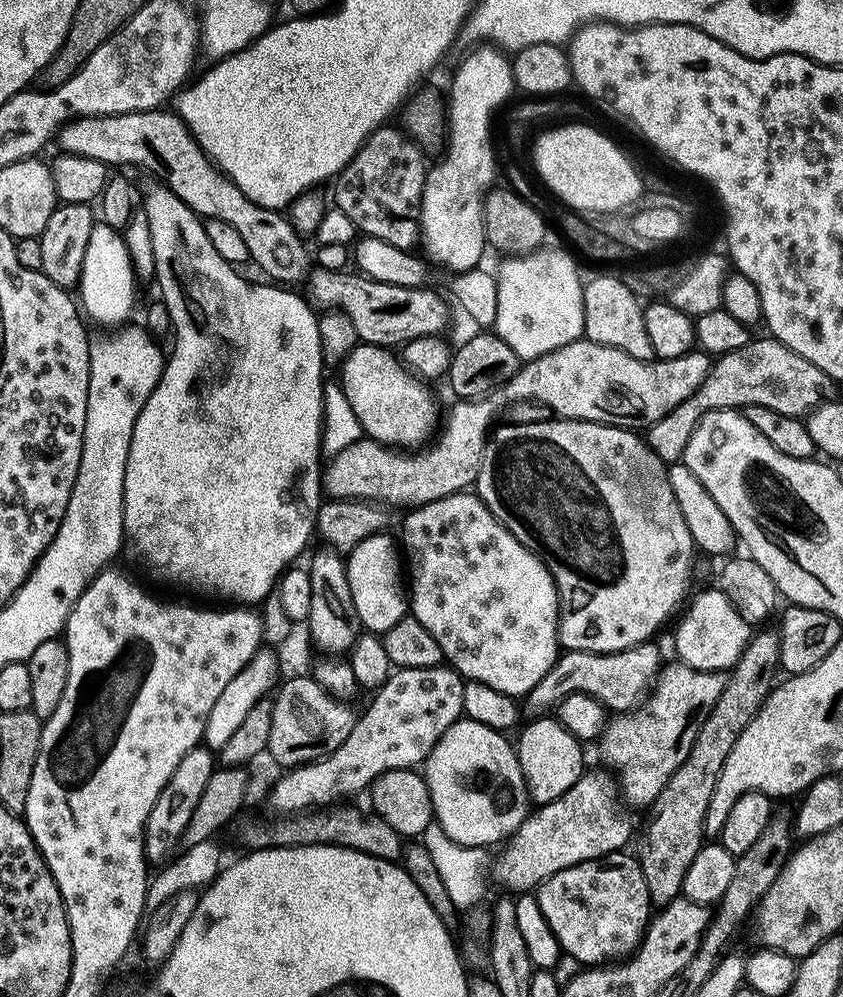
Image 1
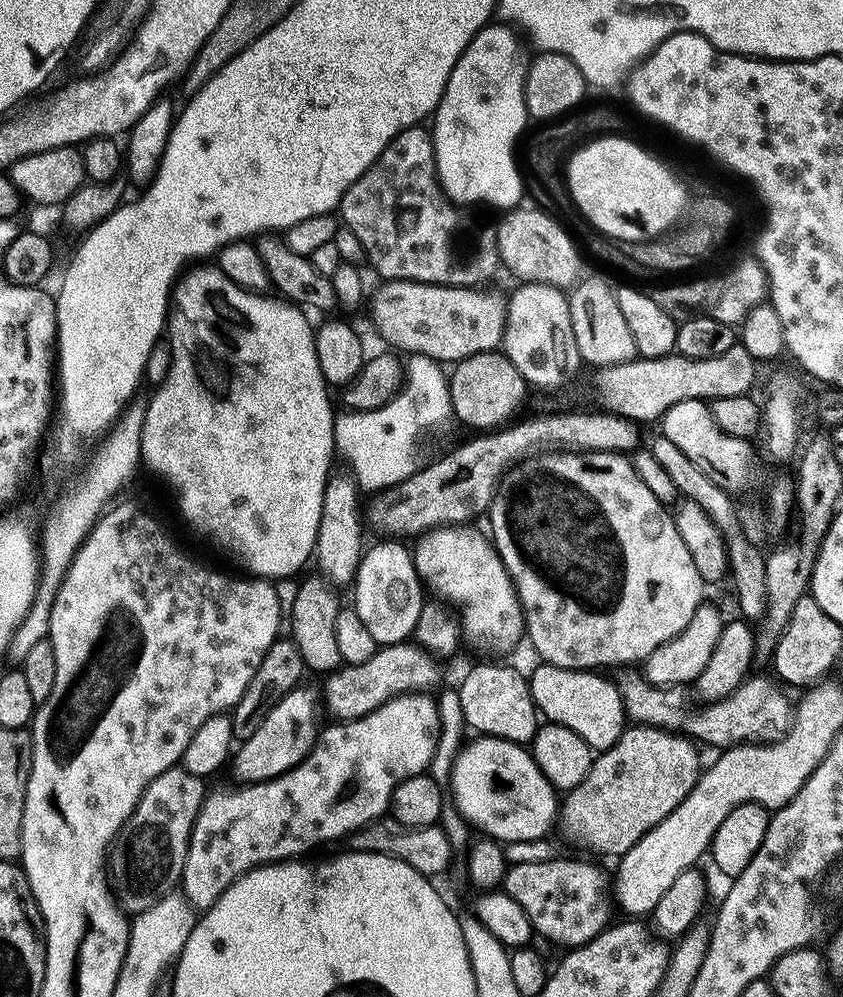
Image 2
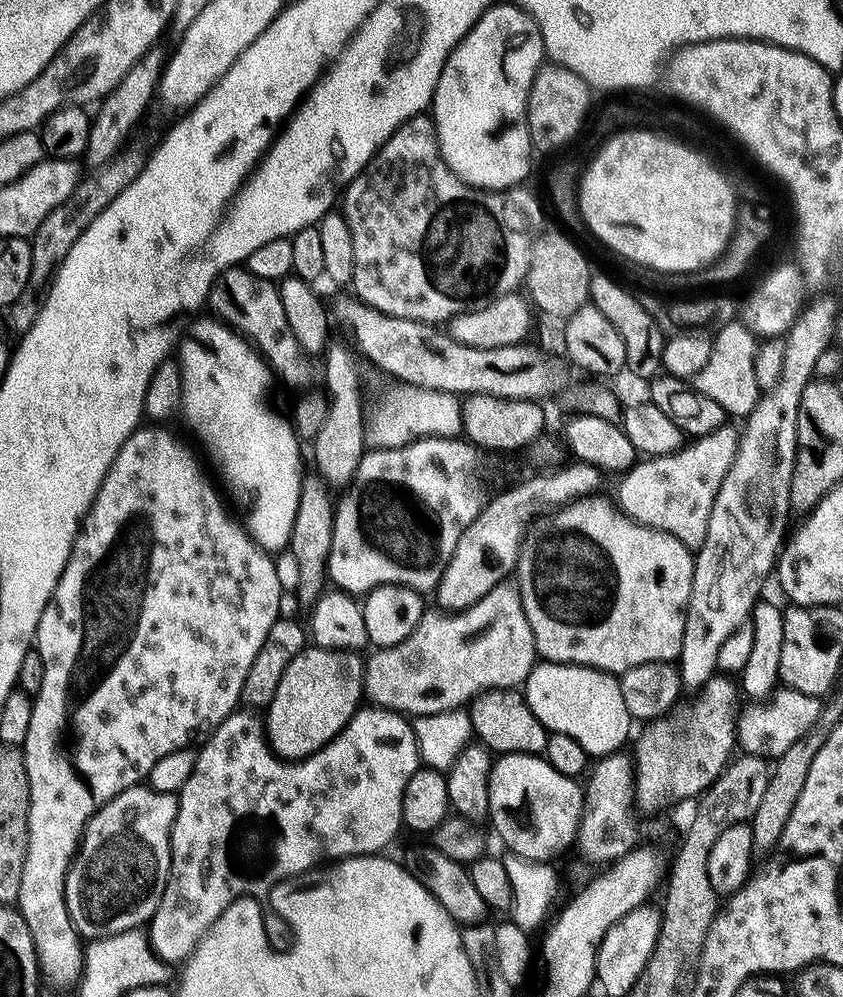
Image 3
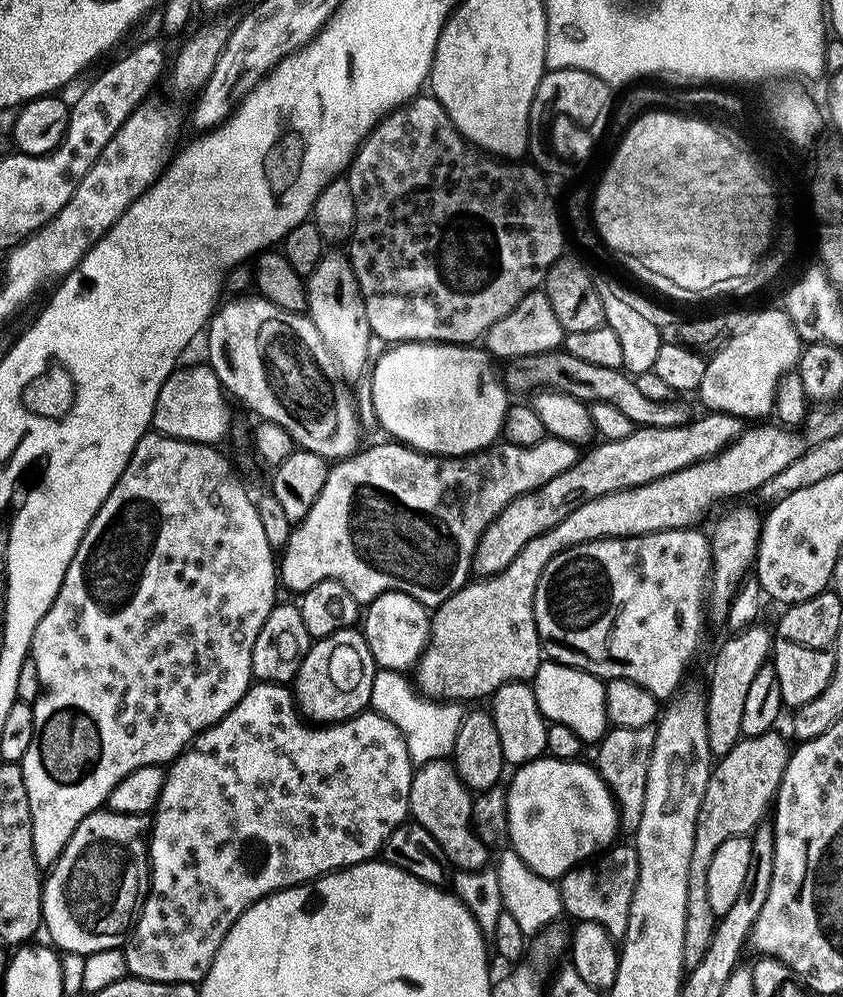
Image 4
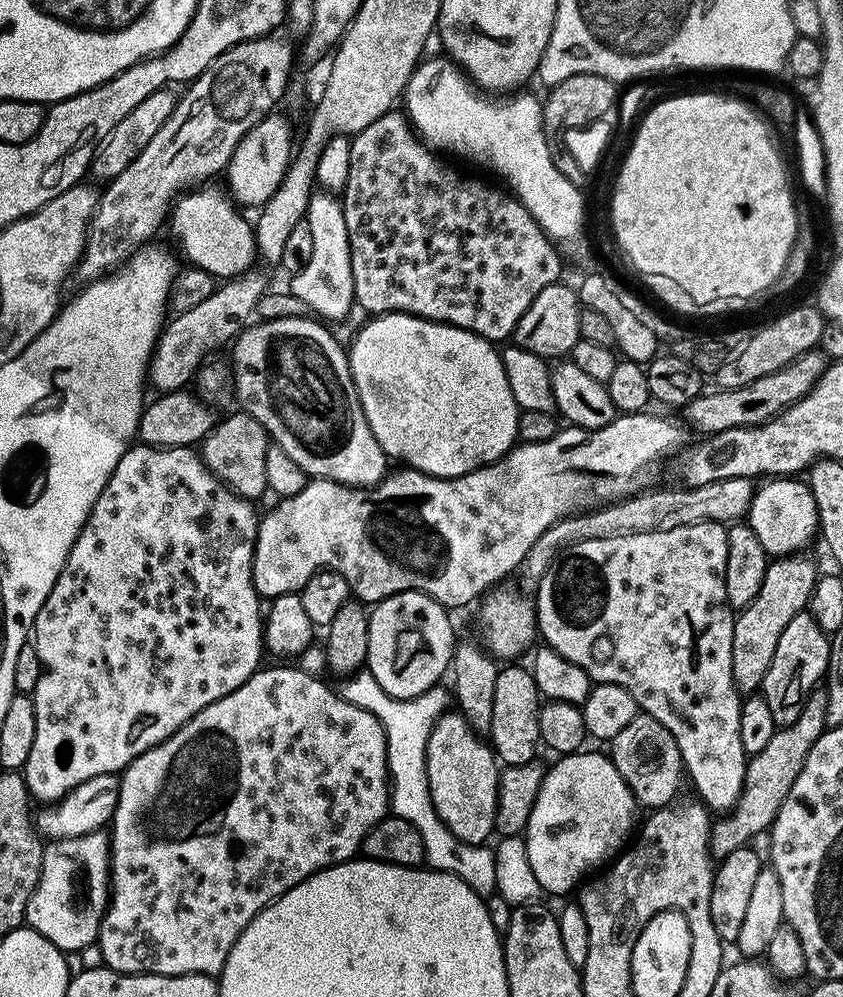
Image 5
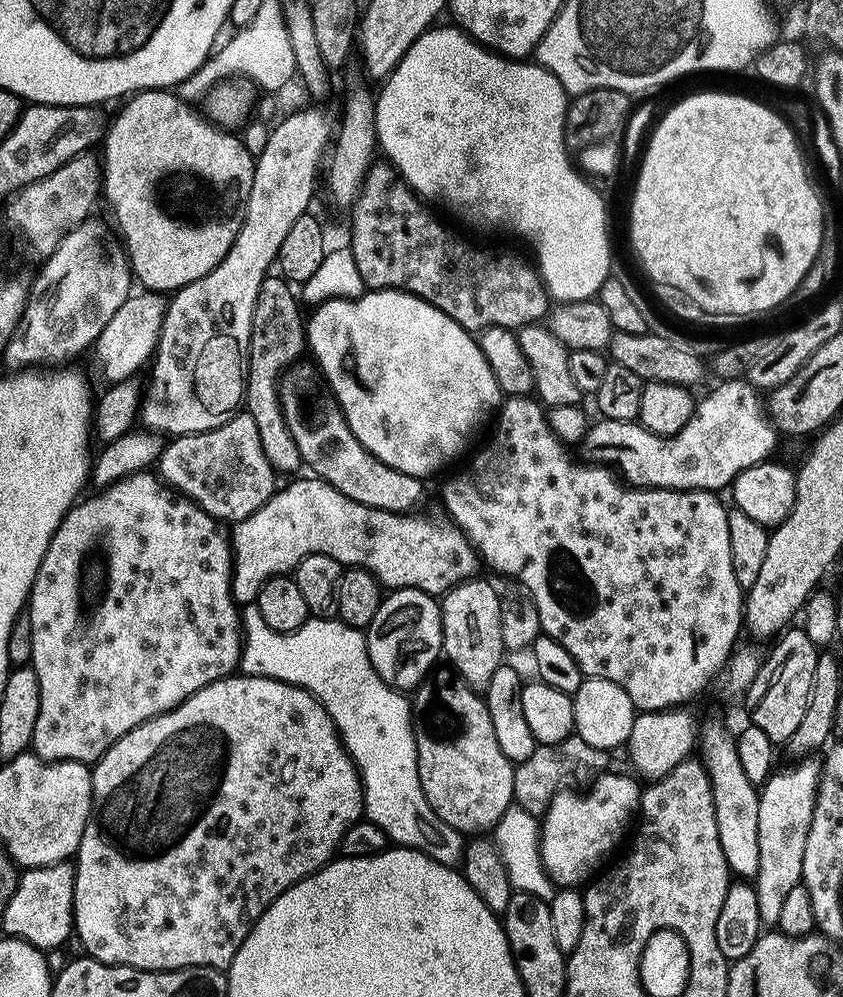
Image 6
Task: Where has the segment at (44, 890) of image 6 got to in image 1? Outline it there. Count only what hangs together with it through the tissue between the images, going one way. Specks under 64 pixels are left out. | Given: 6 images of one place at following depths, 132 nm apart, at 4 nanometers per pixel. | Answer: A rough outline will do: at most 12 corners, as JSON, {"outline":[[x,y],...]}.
{"outline":[[191,748],[158,794],[144,854],[163,866],[194,818],[218,767],[213,749]]}

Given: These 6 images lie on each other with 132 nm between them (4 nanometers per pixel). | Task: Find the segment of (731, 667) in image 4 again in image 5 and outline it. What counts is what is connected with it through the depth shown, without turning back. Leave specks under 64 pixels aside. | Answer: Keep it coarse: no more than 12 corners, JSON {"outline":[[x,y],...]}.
{"outline":[[804,554],[773,559],[735,617],[732,677],[764,684],[778,638],[818,579]]}

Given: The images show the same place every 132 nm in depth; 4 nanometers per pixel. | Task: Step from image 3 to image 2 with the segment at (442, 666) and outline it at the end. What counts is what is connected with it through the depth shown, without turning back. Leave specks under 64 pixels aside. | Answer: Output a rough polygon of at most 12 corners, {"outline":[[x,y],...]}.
{"outline":[[412,642],[377,647],[324,684],[337,721],[369,716],[440,680],[437,657]]}

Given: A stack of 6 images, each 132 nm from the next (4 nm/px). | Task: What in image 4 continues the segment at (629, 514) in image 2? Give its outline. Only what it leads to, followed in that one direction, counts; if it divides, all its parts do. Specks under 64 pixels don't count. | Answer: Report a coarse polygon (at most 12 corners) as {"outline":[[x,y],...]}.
{"outline":[[689,527],[551,556],[538,634],[675,697],[712,545]]}

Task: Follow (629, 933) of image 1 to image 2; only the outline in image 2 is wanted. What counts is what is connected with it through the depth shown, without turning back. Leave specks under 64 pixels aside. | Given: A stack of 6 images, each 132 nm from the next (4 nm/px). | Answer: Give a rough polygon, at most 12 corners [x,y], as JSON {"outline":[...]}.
{"outline":[[514,864],[502,891],[568,950],[609,923],[596,864]]}

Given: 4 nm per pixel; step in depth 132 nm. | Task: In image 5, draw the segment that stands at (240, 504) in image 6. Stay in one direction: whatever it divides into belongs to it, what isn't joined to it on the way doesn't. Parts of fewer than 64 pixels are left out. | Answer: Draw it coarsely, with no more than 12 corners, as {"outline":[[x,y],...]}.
{"outline":[[243,410],[199,445],[245,500],[265,495],[268,431]]}

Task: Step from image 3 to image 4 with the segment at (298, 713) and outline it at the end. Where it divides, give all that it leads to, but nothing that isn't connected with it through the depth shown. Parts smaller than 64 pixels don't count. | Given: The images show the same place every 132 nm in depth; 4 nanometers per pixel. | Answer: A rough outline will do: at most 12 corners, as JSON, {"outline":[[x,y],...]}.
{"outline":[[359,627],[319,637],[296,666],[320,726],[371,705],[377,662]]}

